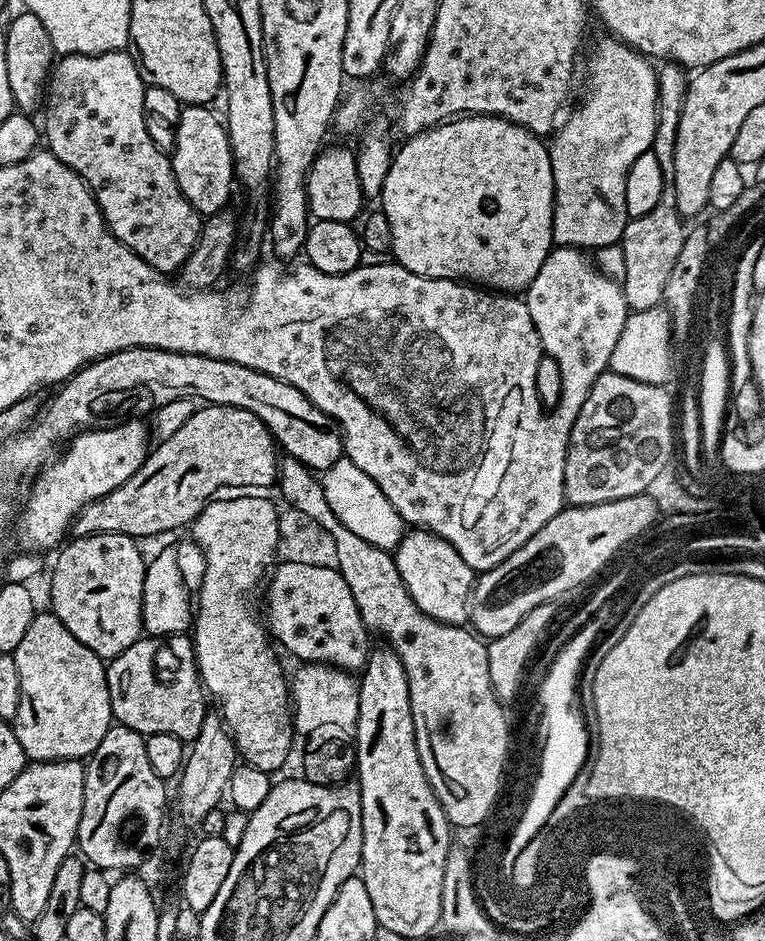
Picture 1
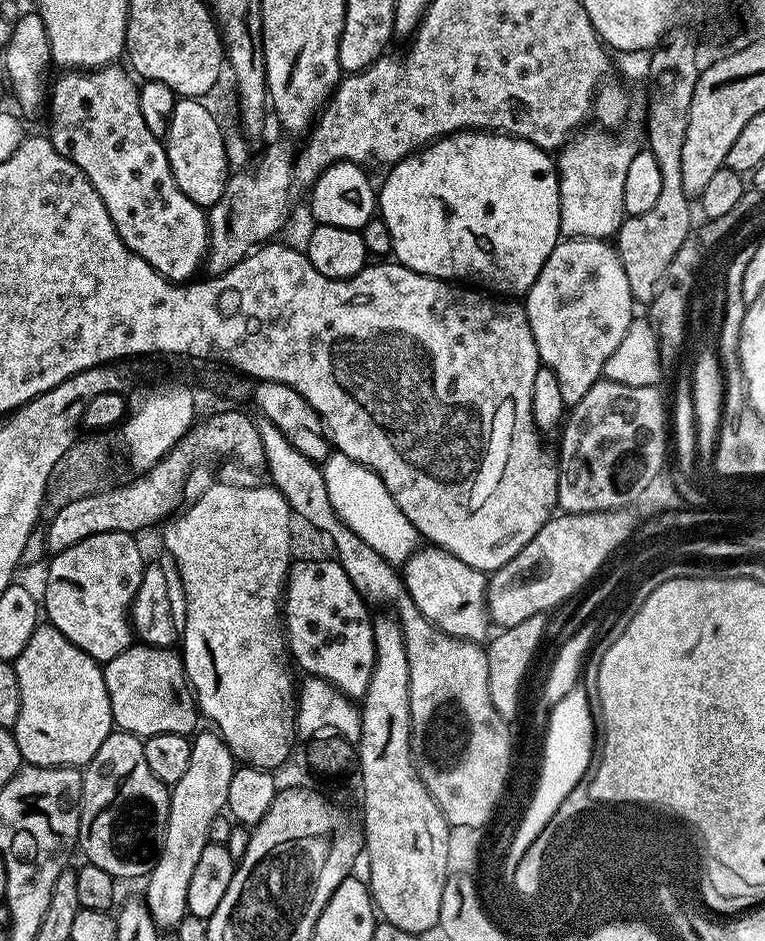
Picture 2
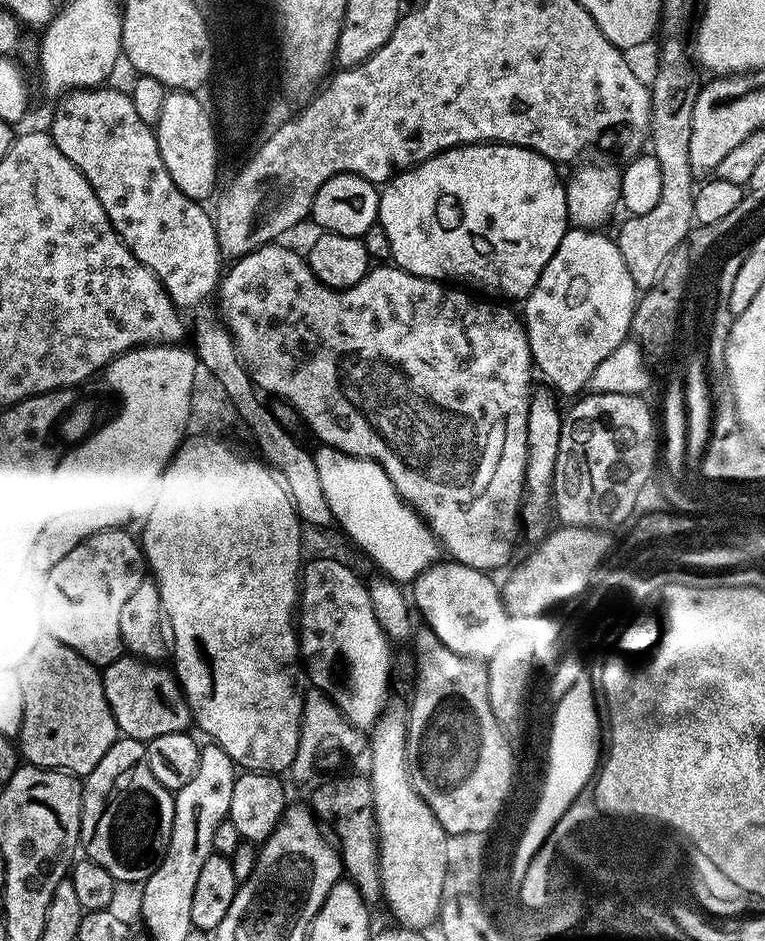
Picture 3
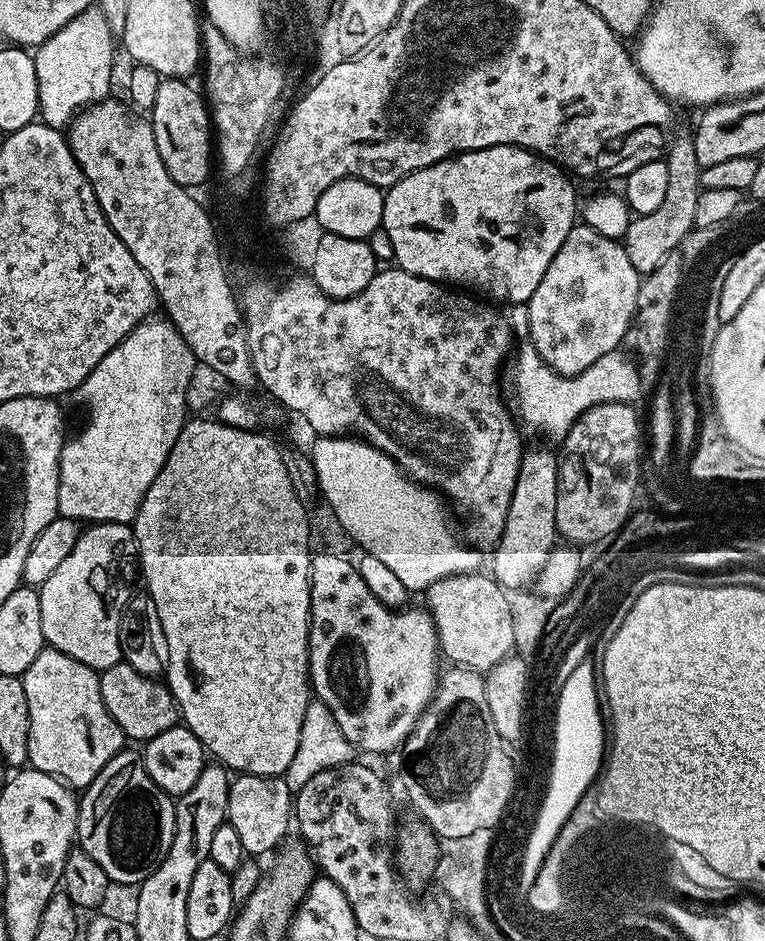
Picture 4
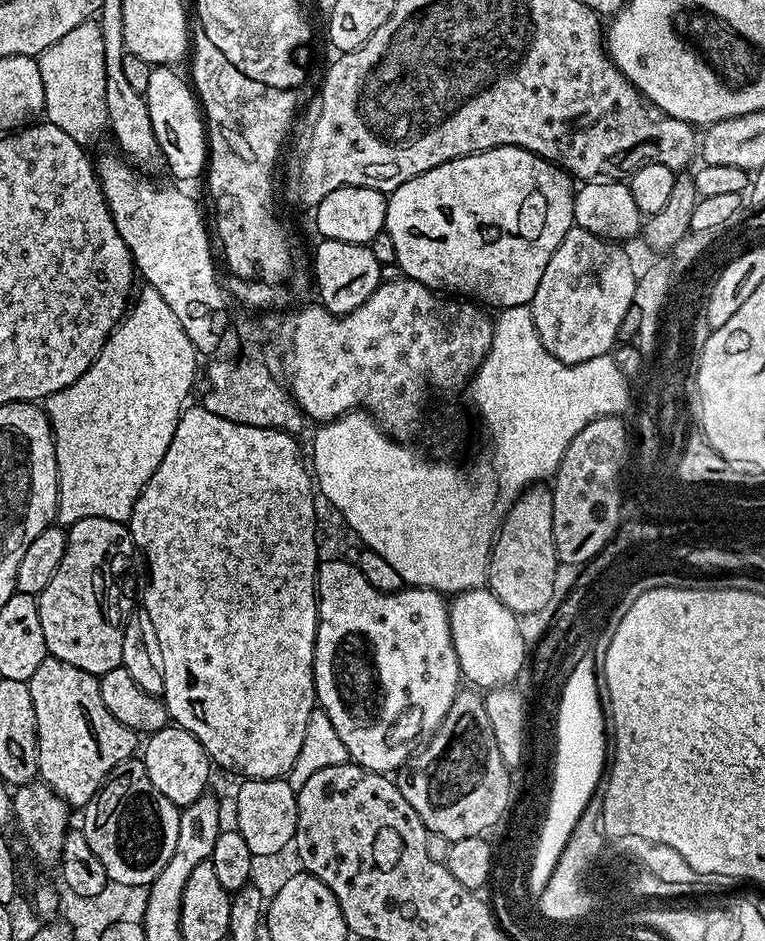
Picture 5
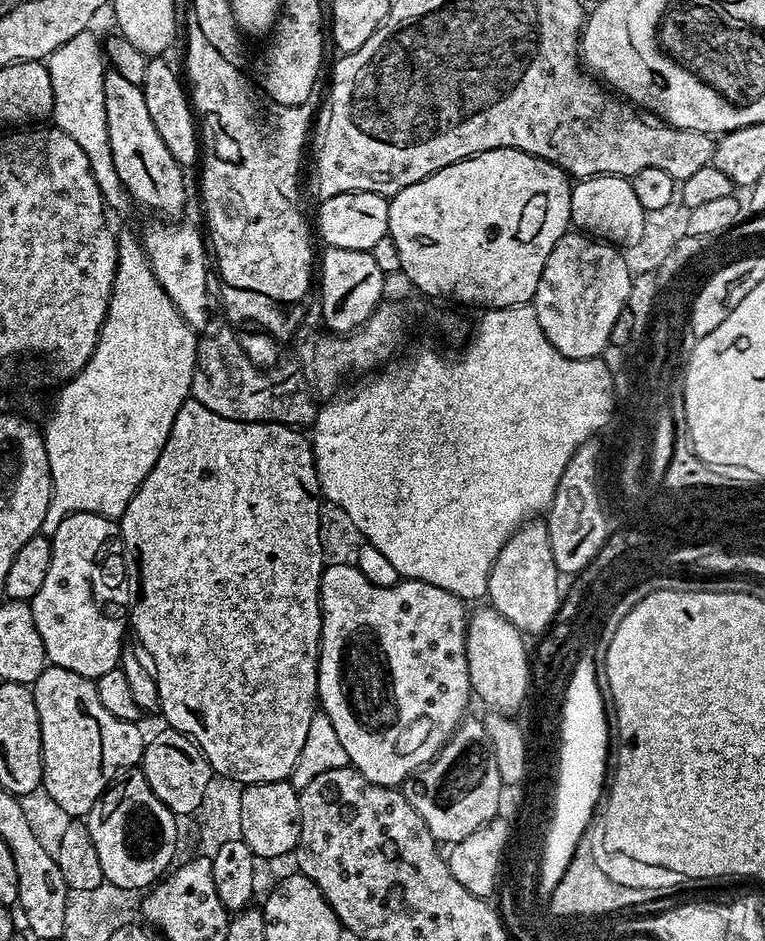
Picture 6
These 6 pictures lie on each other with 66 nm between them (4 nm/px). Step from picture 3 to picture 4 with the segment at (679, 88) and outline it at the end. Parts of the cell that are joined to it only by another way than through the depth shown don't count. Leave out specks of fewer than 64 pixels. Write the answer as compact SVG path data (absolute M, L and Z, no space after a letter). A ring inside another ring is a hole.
M677 131L668 141L666 155L667 185L664 201L650 214L633 215L622 241L630 262L642 274L654 271L670 251L679 249L689 231L696 227L694 210L698 210L701 166L694 154L693 133Z

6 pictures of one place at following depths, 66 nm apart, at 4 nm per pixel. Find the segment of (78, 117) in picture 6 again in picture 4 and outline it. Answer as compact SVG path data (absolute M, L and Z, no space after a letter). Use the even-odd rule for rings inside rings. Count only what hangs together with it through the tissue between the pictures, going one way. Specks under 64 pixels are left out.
M99 6L78 14L58 34L35 49L38 74L39 119L52 128L63 129L76 119L78 113L89 104L105 99L112 88L112 59L118 52L106 14Z

